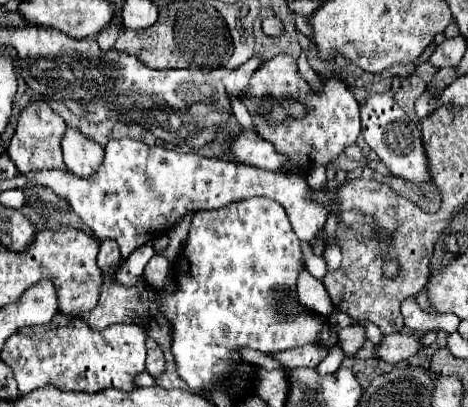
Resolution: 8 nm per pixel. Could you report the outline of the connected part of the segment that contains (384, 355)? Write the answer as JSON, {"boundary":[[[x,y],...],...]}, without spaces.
{"boundary":[[[387,334],[383,336],[383,340],[375,346],[375,358],[389,362],[389,364],[397,364],[401,360],[407,360],[409,356],[417,354],[421,350],[419,344],[419,336],[415,334]]]}

